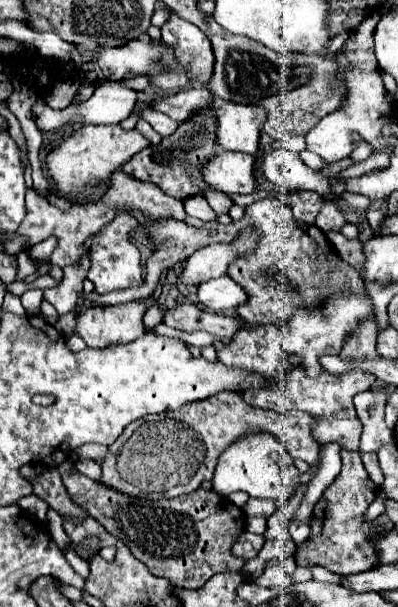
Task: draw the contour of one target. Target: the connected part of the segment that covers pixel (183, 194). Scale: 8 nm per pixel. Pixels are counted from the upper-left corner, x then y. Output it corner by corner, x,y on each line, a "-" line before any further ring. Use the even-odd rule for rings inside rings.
215,105
209,109
201,109
193,113
189,119
179,123
177,131
169,137
161,139
161,145
149,145
141,153
137,153
131,161
123,165
123,169
141,181
151,181
161,187
163,193
175,197
175,199
189,199
195,195
201,195
203,189
199,189
191,177
201,177
201,161
207,161
213,153
219,151
217,141
213,141
213,129
217,129
215,119

